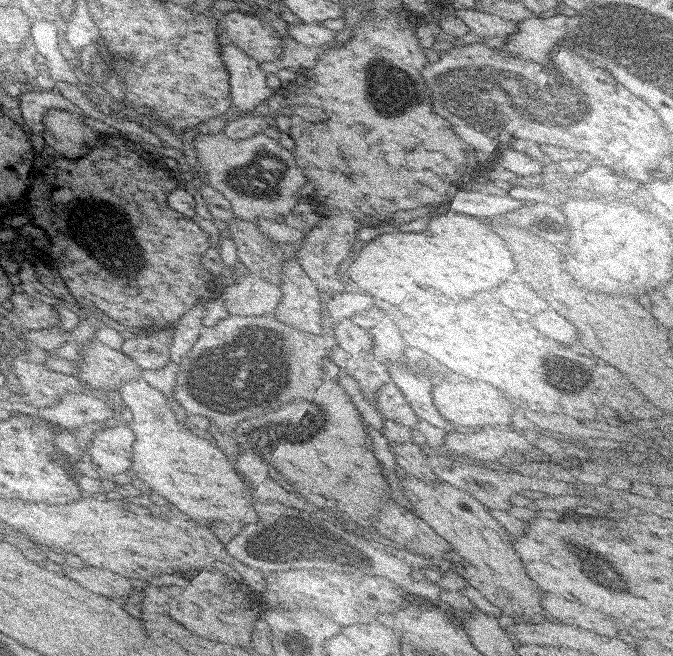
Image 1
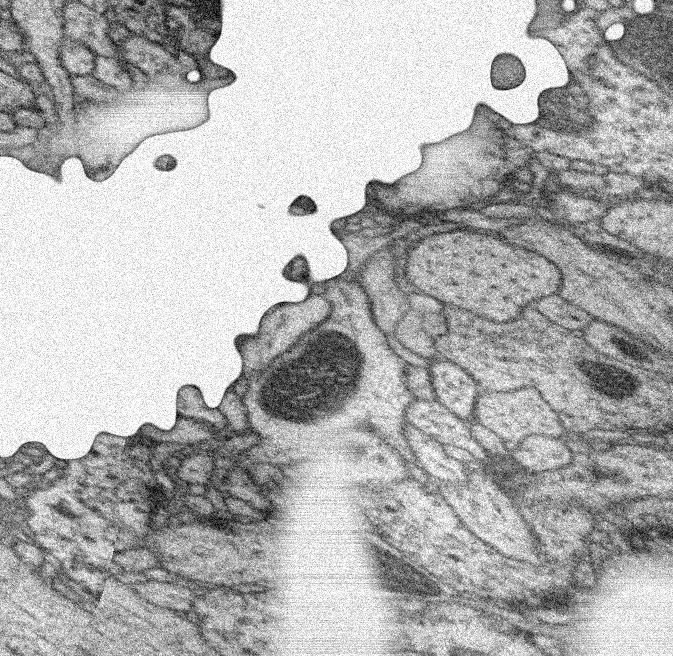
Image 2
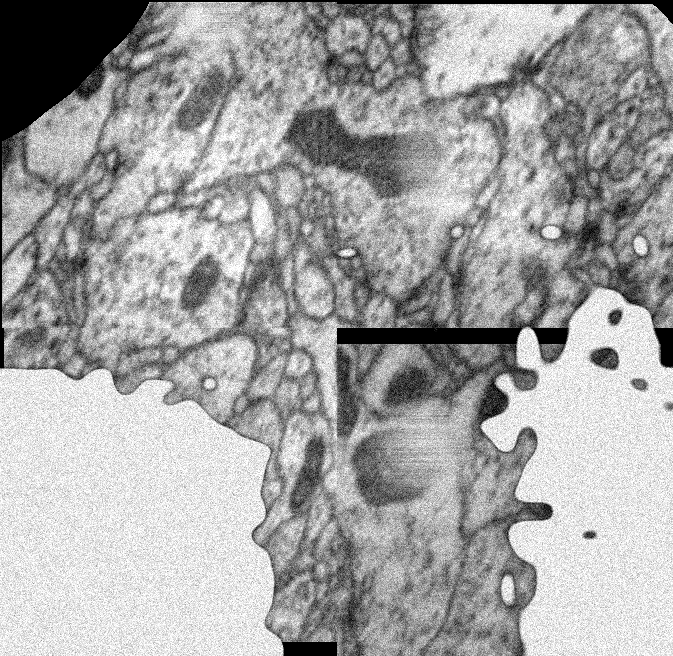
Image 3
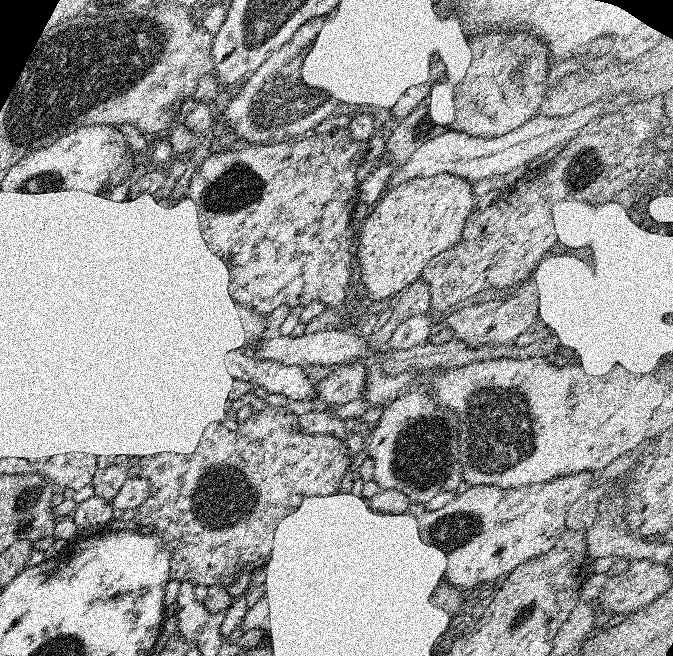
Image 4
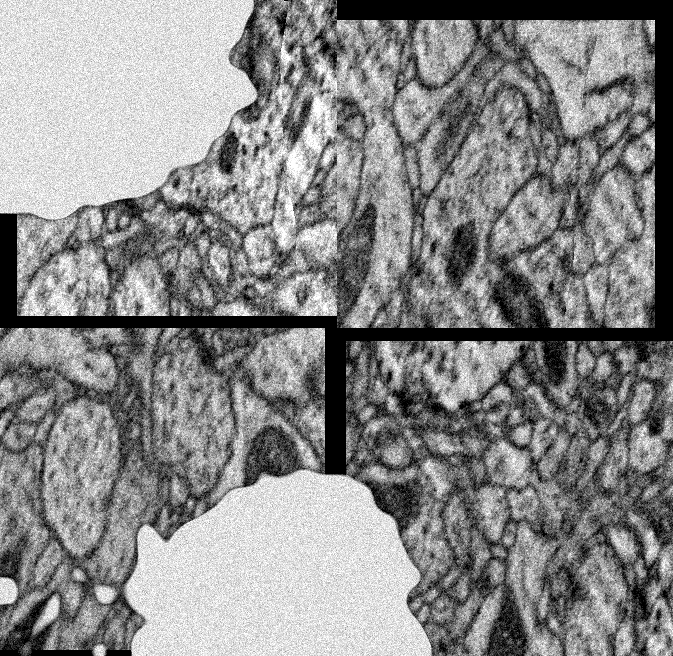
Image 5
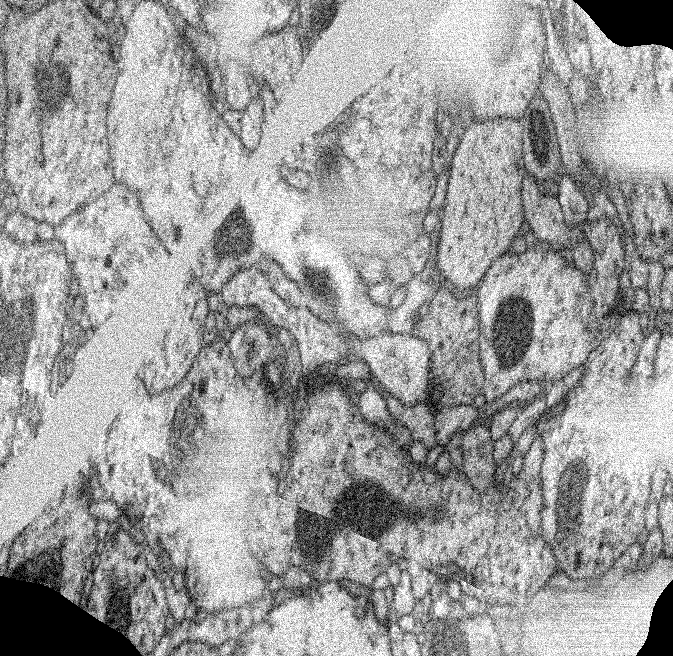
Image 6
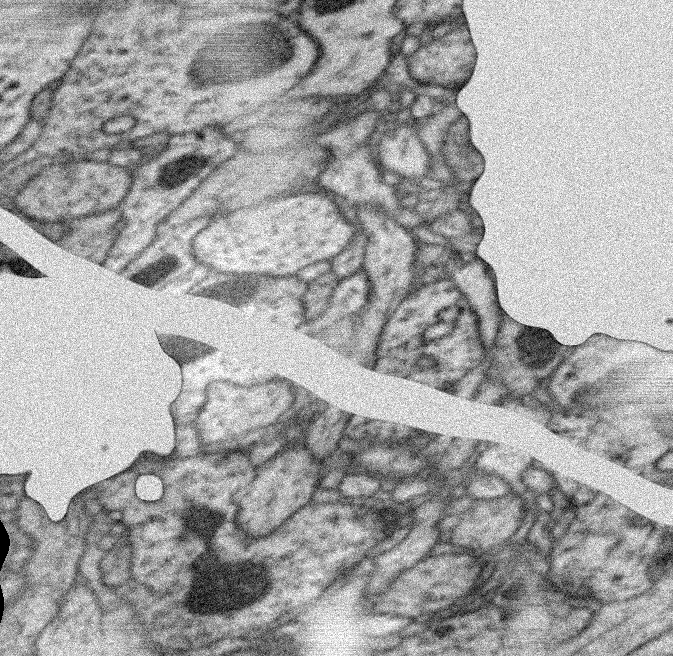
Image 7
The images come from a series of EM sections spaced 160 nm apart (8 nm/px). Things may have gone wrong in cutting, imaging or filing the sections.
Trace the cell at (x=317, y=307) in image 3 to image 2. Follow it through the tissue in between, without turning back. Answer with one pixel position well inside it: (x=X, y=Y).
(x=273, y=336)

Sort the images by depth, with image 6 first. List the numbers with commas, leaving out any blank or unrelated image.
6, 3, 4, 1, 2, 5, 7

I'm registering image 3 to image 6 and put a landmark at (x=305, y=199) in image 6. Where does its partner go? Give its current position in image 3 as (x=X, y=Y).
(x=332, y=456)

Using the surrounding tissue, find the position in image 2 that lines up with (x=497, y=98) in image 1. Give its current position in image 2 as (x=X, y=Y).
(x=552, y=94)

